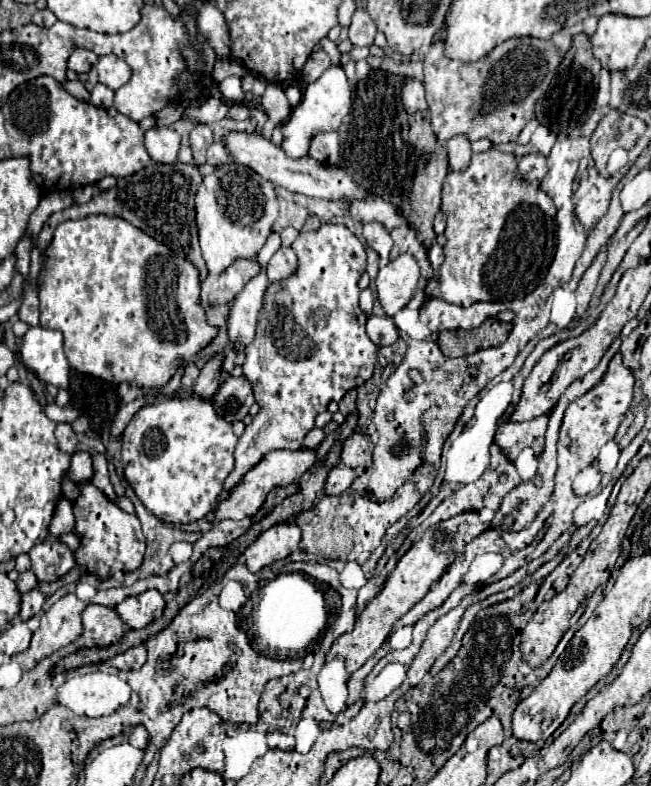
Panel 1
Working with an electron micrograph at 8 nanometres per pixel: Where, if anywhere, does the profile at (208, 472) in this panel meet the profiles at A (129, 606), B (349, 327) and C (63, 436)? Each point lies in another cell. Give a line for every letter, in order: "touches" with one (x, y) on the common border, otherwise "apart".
A: apart
B: touches (229, 471)
C: apart

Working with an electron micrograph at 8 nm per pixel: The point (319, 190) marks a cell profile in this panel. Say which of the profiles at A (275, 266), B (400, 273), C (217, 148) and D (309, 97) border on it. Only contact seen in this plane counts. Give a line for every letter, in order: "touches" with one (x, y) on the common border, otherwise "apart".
A: apart
B: apart
C: touches (226, 149)
D: touches (292, 157)

